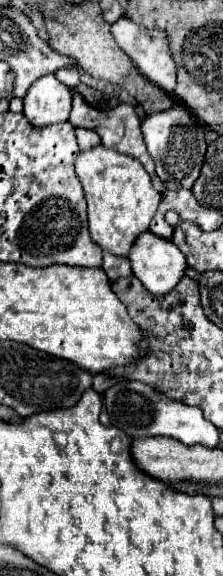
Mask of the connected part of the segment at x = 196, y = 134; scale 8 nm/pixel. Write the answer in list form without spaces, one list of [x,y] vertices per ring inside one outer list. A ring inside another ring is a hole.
[[[175,105],[167,113],[149,115],[143,121],[141,129],[143,129],[147,151],[155,161],[155,171],[161,183],[171,191],[191,189],[201,173],[201,165],[207,151],[207,143],[203,137],[203,129],[199,127],[199,121],[187,109],[183,109],[181,105]]]

